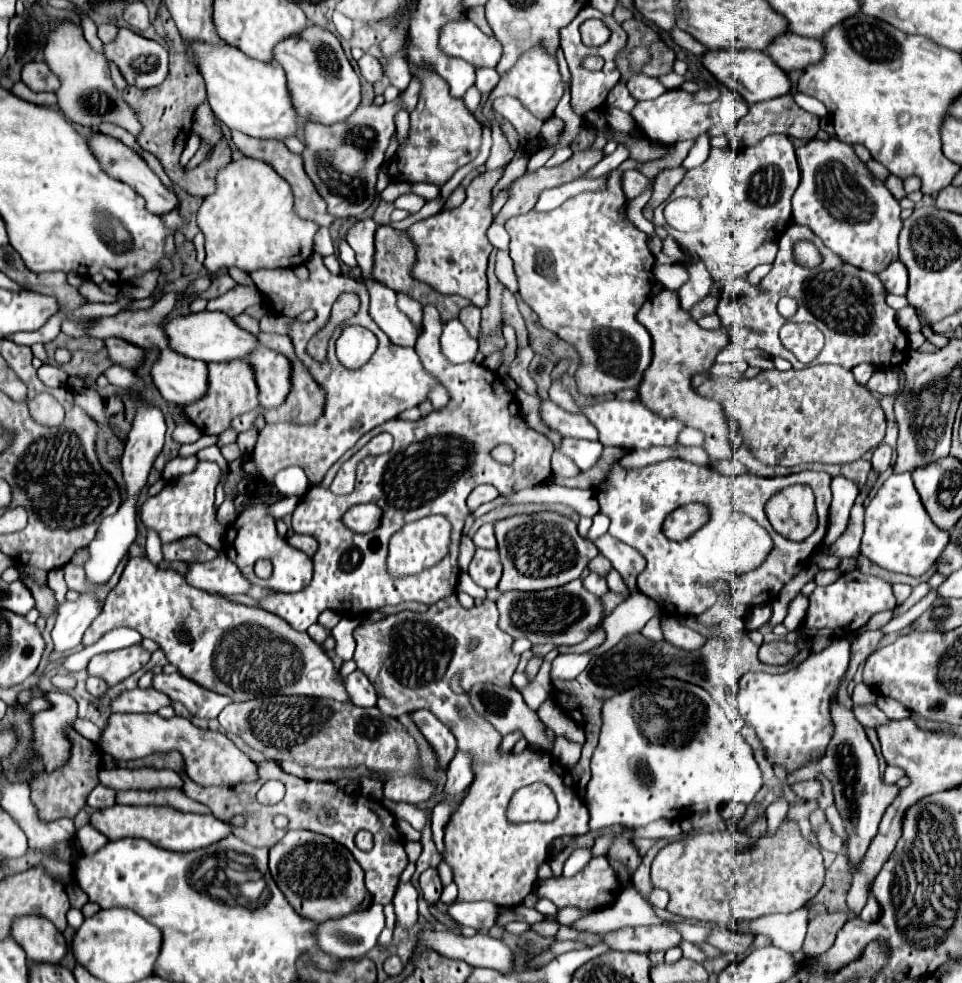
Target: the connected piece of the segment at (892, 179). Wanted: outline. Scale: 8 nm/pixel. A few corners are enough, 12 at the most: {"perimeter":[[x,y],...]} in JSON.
{"perimeter":[[890,174],[884,184],[896,196],[902,198],[904,182]]}

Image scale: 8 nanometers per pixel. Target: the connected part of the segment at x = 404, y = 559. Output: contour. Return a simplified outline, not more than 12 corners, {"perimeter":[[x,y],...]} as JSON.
{"perimeter":[[428,516],[390,540],[387,570],[404,578],[436,566],[452,524]]}

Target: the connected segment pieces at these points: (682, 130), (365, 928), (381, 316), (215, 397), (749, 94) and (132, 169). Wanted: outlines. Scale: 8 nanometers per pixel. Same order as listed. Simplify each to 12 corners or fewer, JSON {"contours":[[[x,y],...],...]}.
{"contours":[[[668,90],[636,102],[634,122],[662,146],[696,140],[712,126],[710,106]],[[382,904],[326,920],[318,940],[340,958],[360,958],[384,928]],[[366,286],[370,318],[396,346],[414,346],[418,330],[396,306],[396,292]],[[250,362],[208,364],[202,402],[182,406],[204,434],[222,434],[258,406]],[[708,50],[702,62],[748,104],[790,94],[760,50]],[[104,134],[88,140],[102,168],[144,196],[148,212],[180,210],[134,150]]]}

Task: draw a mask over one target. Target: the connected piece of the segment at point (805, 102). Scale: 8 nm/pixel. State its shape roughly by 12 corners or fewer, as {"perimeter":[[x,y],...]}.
{"perimeter":[[792,92],[796,104],[806,112],[828,116],[826,106],[816,98]]}

